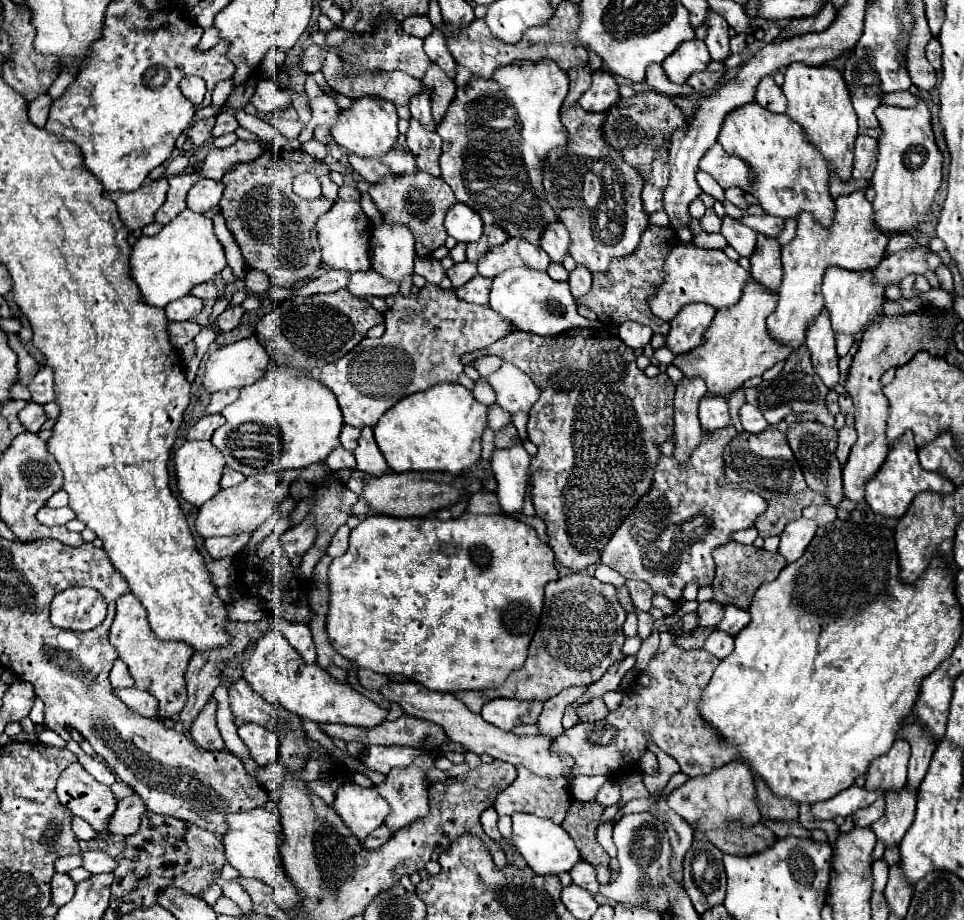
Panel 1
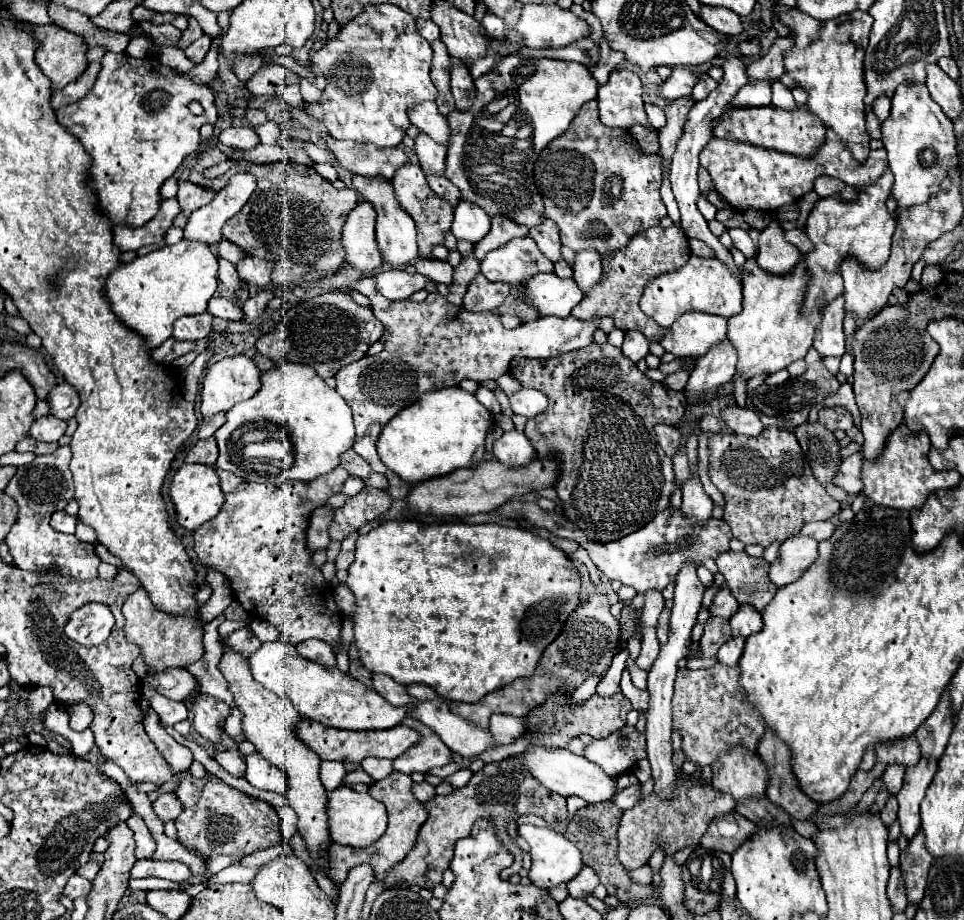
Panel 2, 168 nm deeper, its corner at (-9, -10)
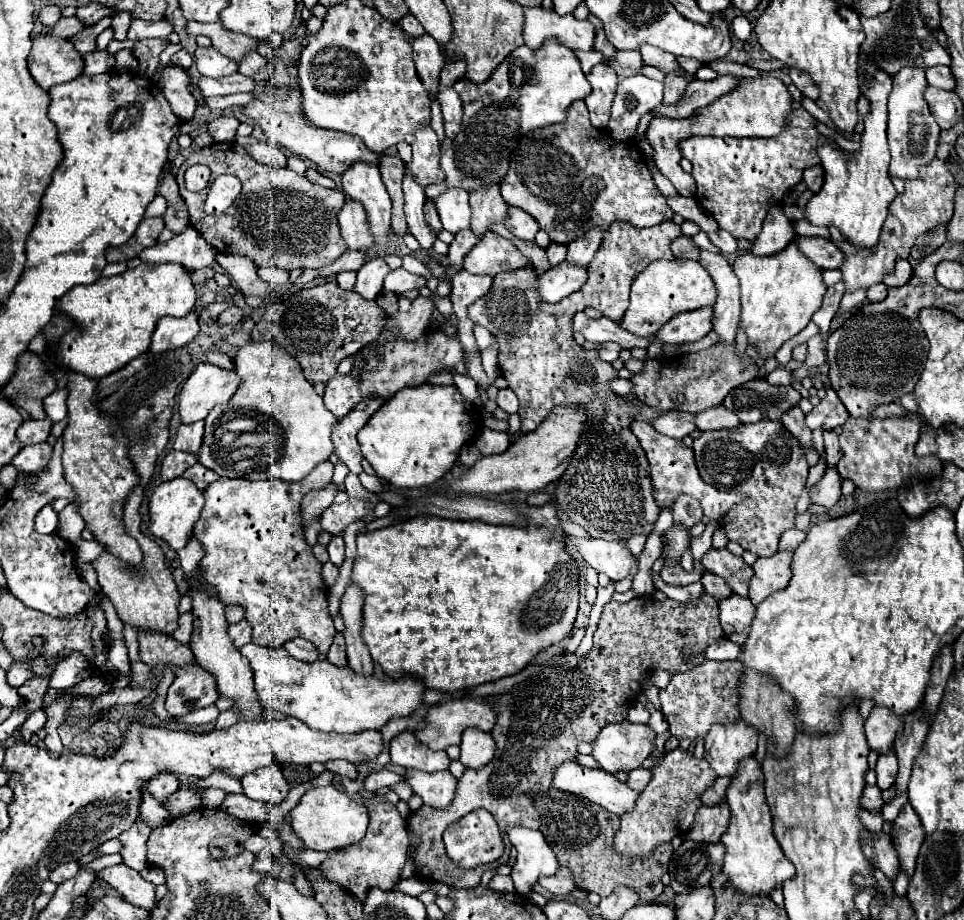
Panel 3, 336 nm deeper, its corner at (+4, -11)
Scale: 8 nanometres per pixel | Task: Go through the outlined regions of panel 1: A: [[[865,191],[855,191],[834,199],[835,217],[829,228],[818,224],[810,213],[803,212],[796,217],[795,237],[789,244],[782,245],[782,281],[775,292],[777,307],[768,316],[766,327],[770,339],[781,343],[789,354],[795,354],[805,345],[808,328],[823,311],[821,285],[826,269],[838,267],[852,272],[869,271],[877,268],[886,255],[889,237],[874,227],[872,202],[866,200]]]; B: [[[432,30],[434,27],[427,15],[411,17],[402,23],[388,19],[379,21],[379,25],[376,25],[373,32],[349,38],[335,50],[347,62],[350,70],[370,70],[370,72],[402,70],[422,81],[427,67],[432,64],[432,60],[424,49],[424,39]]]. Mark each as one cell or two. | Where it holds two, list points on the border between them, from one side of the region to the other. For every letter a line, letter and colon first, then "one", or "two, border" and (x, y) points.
A: one
B: two, border (402, 23), (401, 27), (405, 32), (423, 39)

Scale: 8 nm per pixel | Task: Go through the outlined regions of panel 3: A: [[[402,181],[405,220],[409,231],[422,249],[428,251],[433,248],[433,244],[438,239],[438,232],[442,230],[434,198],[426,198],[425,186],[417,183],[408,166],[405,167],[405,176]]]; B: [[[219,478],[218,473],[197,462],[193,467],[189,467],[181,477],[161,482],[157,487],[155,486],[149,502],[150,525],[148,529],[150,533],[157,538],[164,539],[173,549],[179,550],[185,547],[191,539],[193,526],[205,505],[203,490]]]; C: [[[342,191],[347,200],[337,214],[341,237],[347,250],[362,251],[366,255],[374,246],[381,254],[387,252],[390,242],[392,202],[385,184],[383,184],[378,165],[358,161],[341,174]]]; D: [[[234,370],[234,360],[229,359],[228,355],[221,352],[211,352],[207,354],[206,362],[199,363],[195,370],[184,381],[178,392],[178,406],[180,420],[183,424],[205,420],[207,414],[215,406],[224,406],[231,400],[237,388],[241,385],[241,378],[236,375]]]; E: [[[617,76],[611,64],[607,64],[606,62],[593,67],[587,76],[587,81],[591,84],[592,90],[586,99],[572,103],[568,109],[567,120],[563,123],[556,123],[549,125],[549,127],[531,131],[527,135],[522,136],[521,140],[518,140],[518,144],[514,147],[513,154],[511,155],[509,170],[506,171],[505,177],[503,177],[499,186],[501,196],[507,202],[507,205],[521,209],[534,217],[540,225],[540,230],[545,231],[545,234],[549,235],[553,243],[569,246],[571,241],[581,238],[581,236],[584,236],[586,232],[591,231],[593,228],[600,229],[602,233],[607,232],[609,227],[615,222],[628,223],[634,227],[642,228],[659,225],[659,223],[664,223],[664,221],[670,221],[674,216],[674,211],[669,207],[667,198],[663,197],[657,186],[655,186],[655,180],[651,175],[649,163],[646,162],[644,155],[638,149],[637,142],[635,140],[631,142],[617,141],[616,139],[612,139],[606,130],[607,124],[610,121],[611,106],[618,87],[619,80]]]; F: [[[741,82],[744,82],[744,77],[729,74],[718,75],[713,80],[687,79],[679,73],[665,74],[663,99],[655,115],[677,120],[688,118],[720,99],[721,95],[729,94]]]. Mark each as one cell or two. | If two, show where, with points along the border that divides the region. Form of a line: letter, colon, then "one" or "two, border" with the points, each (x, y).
A: two, border (426, 198), (423, 206), (424, 218), (437, 232)
B: two, border (181, 476), (188, 478), (202, 491)
C: two, border (347, 199), (356, 200), (364, 209), (374, 245)
D: two, border (206, 362), (212, 362), (233, 370)
E: two, border (584, 100), (589, 121), (594, 126), (605, 129)
F: two, border (689, 79), (682, 96), (675, 104), (661, 106)

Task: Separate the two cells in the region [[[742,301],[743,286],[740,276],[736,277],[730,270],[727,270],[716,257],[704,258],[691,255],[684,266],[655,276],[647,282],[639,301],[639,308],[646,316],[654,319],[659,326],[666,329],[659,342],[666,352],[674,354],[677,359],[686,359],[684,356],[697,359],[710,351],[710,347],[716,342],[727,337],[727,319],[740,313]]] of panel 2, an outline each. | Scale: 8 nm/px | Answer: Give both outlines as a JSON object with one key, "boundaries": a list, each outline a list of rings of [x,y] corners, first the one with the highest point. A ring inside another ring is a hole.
{"boundaries":[[[[716,257],[691,258],[672,272],[655,276],[647,282],[639,301],[639,308],[664,329],[668,329],[683,314],[696,310],[697,313],[713,314],[731,318],[742,310],[743,286],[741,277],[727,270]]],[[[692,310],[666,329],[659,344],[666,352],[677,356],[677,359],[686,359],[684,356],[697,359],[725,337],[727,318]]]]}

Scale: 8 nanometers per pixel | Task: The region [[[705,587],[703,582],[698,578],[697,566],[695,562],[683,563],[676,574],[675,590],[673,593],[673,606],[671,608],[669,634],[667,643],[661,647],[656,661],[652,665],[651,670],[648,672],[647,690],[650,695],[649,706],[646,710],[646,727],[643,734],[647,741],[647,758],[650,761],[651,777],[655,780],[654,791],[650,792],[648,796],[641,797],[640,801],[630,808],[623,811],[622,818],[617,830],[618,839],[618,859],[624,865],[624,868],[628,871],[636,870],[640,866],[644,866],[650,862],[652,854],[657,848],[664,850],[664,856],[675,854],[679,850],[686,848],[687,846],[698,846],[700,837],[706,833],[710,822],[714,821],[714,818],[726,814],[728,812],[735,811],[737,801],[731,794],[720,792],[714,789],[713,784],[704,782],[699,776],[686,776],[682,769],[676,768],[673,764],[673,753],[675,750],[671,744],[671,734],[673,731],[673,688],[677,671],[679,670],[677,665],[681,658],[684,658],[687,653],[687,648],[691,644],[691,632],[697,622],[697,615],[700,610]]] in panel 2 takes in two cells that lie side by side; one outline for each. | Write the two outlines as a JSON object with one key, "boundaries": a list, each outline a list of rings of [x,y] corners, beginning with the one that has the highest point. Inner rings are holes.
{"boundaries":[[[[695,562],[683,563],[676,574],[675,590],[673,593],[673,606],[671,608],[669,634],[667,643],[661,647],[656,661],[648,672],[647,690],[650,695],[649,706],[646,710],[646,727],[643,734],[647,741],[647,758],[650,761],[651,777],[655,780],[654,791],[661,798],[668,799],[674,791],[676,782],[676,767],[673,764],[673,753],[675,750],[671,744],[671,734],[673,731],[673,688],[677,671],[677,665],[681,658],[687,653],[687,648],[691,644],[691,632],[697,622],[697,615],[700,610],[705,587],[698,578],[697,566]]],[[[680,768],[675,771],[675,787],[668,799],[653,791],[641,797],[633,808],[623,811],[617,830],[618,859],[628,871],[648,864],[657,848],[662,848],[666,857],[687,846],[698,846],[700,837],[706,833],[714,818],[735,811],[737,801],[731,794],[714,789],[713,784],[704,782],[697,775],[686,776]]]]}

